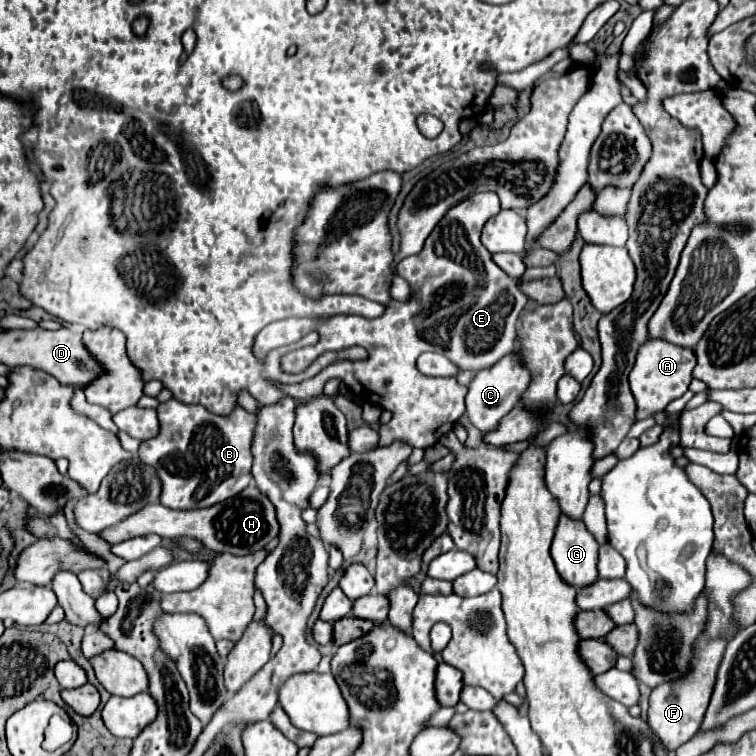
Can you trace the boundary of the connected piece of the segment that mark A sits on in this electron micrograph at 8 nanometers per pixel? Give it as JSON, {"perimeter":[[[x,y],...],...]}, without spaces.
{"perimeter":[[[649,338],[637,354],[637,362],[629,374],[631,392],[637,402],[637,420],[649,418],[653,412],[665,410],[667,404],[679,396],[683,396],[691,382],[691,370],[695,366],[695,354],[689,348],[671,344],[667,340]]]}

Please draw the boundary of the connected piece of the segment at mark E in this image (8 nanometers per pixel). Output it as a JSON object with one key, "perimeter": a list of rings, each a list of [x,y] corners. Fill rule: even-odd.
{"perimeter":[[[479,192],[453,206],[427,236],[423,250],[415,258],[401,260],[401,274],[409,282],[411,294],[407,300],[389,300],[383,316],[367,320],[355,314],[337,314],[327,318],[285,318],[271,322],[255,338],[255,358],[265,360],[273,348],[297,342],[311,330],[319,332],[321,340],[315,346],[287,354],[281,362],[283,370],[299,372],[325,352],[363,346],[369,354],[367,358],[335,360],[317,376],[299,384],[287,384],[281,392],[295,400],[307,400],[309,396],[317,396],[329,378],[337,376],[359,400],[391,410],[393,418],[379,426],[379,448],[387,448],[397,440],[421,450],[437,444],[465,414],[467,390],[457,386],[453,376],[441,378],[421,374],[415,366],[419,354],[439,352],[461,370],[485,370],[515,348],[515,324],[529,302],[517,282],[493,264],[491,254],[479,240],[483,224],[499,210],[501,206],[495,192]]]}

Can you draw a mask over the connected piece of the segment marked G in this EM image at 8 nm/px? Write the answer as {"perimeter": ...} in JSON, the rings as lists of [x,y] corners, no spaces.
{"perimeter":[[[565,514],[559,518],[551,556],[557,572],[561,572],[561,576],[575,588],[593,584],[599,578],[597,548],[599,544],[583,520],[571,520]]]}

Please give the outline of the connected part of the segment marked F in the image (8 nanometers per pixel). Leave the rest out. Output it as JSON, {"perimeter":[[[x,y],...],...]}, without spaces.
{"perimeter":[[[709,556],[709,564],[707,564],[707,580],[705,580],[705,590],[709,594],[709,628],[705,628],[703,636],[699,636],[697,646],[695,646],[695,658],[693,658],[693,672],[689,672],[689,676],[685,676],[685,680],[677,680],[671,684],[663,684],[659,688],[655,688],[651,692],[649,698],[649,712],[647,712],[647,724],[651,726],[653,734],[661,740],[665,750],[677,750],[681,744],[689,742],[705,716],[709,698],[711,698],[711,688],[715,684],[715,670],[717,664],[721,662],[721,652],[725,650],[727,640],[731,640],[735,636],[729,620],[733,614],[733,596],[739,592],[739,588],[749,584],[749,574],[725,560],[723,556]]]}

